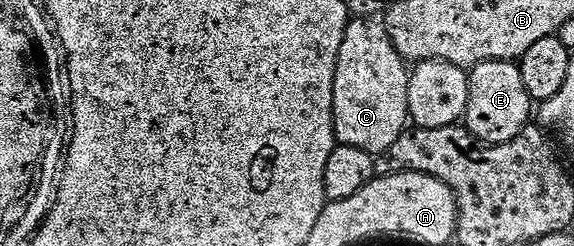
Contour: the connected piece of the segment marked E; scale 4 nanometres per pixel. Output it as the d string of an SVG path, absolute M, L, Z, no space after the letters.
M514 61L477 63L469 72L470 92L464 116L466 130L483 145L507 143L524 130L532 119L532 100L524 89L522 68Z

